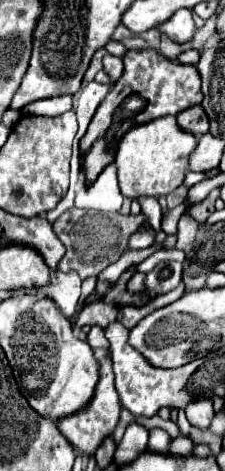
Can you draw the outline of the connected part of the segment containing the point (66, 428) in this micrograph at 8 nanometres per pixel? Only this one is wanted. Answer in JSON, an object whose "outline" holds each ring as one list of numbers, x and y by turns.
{"outline":[[94,349,96,359,100,361,100,381,94,399,90,401,90,409,86,413,76,413,76,417,64,417,64,421,58,421,60,433,84,455,94,455,100,443,112,435,116,429,121,413,121,403,115,389,115,376,112,370,112,361,106,357,106,349]]}

